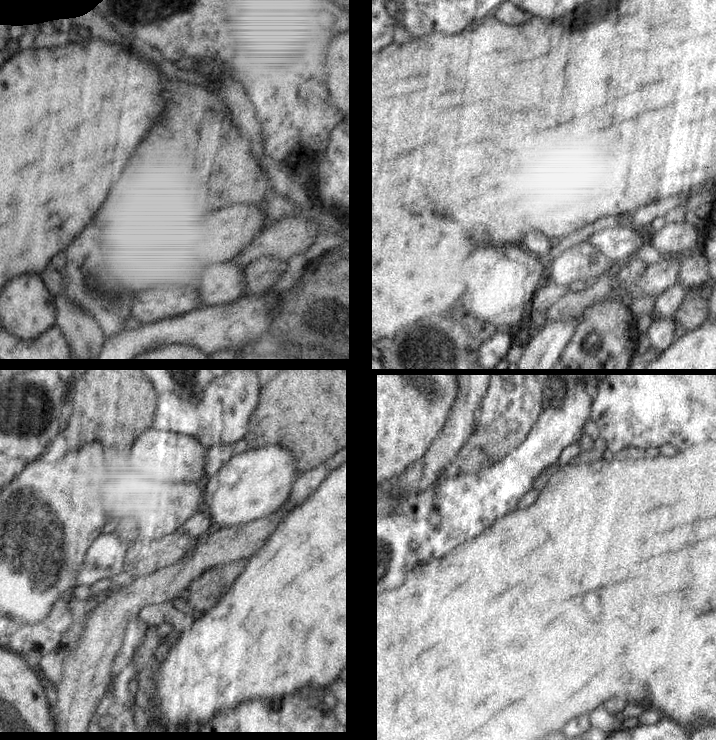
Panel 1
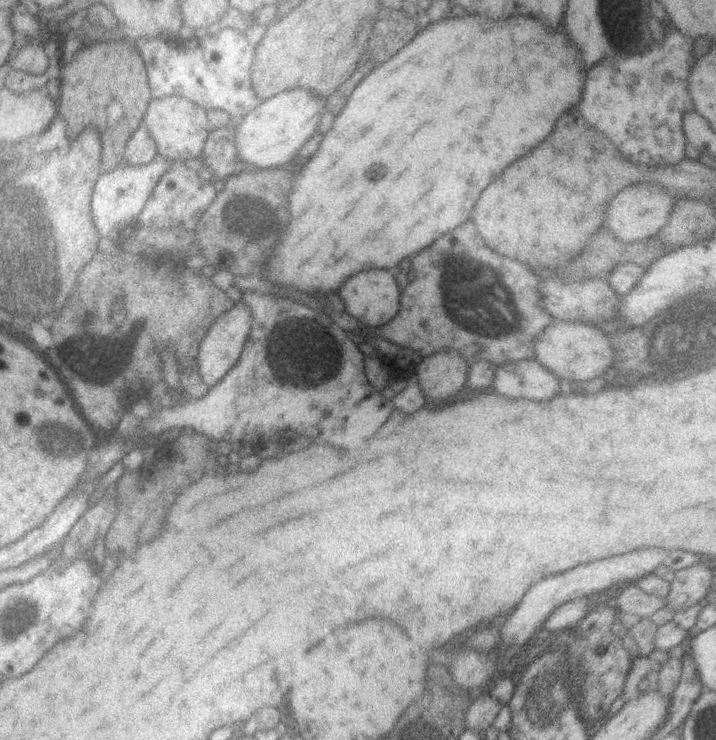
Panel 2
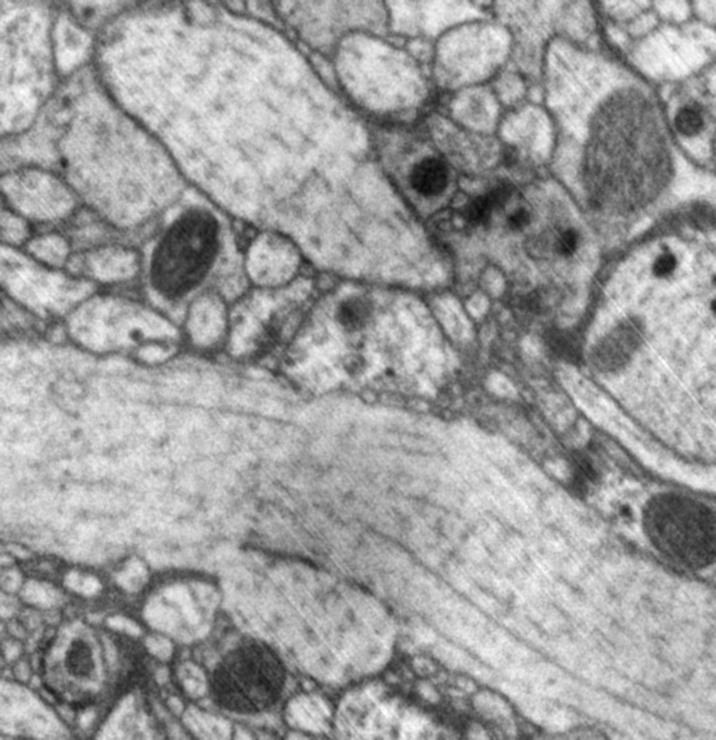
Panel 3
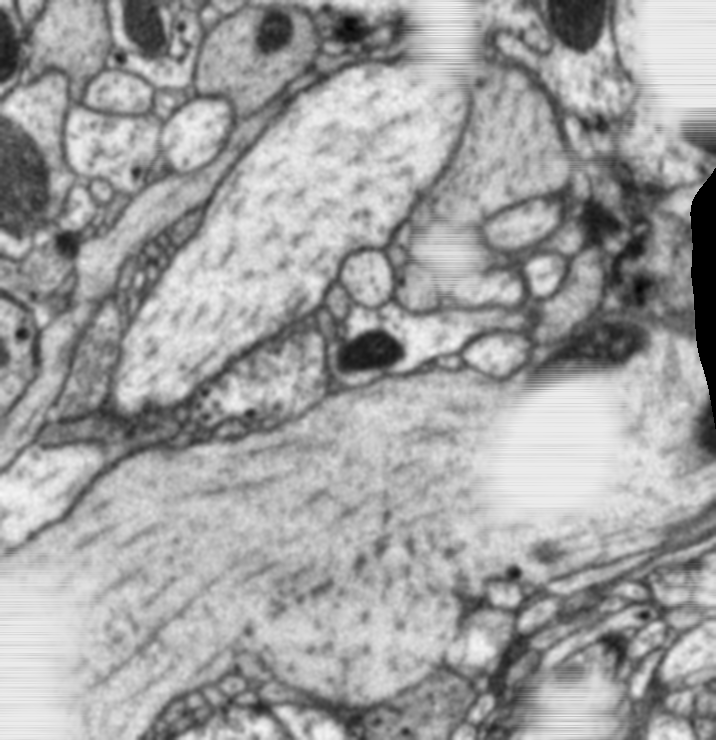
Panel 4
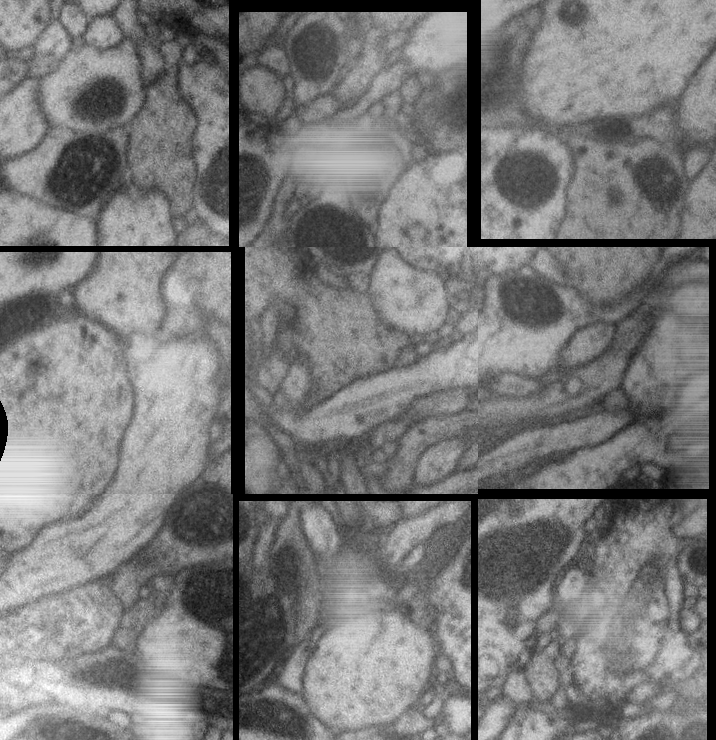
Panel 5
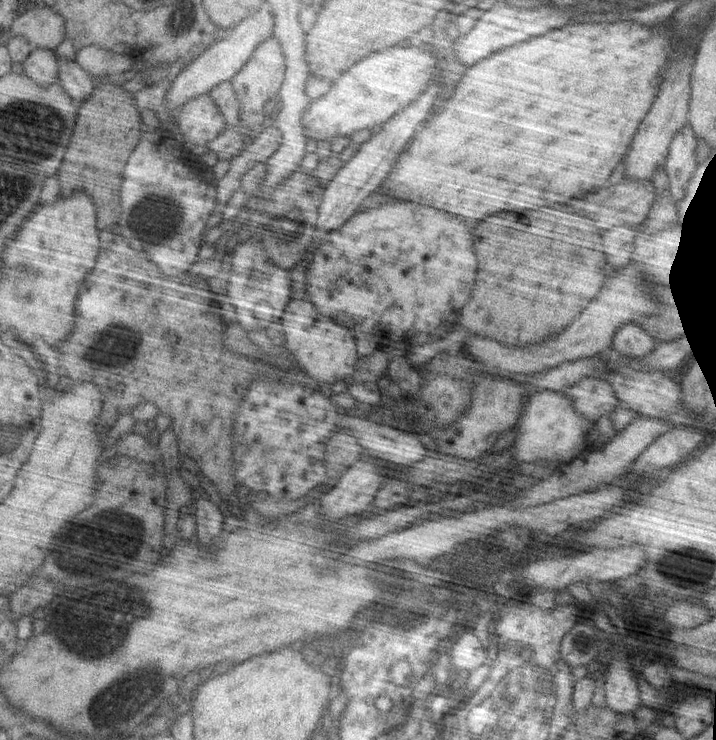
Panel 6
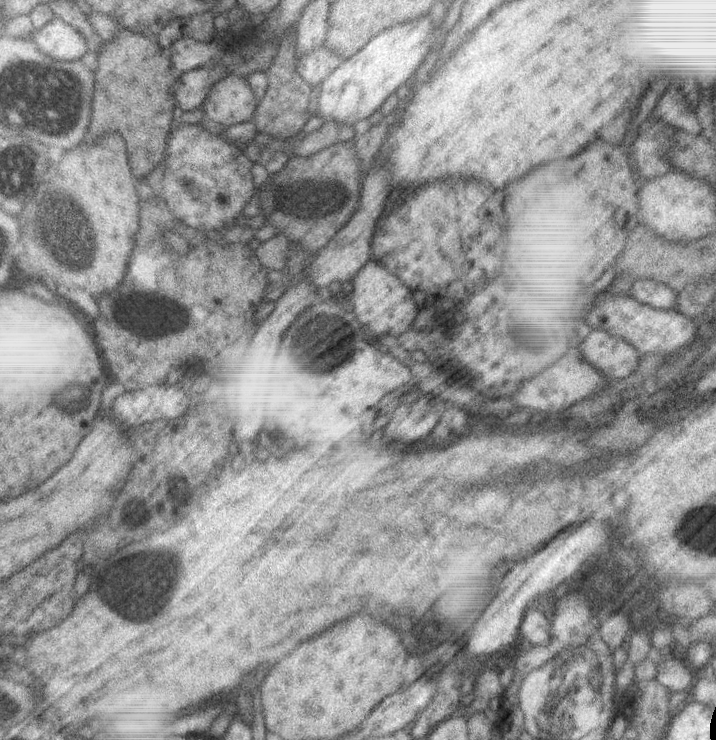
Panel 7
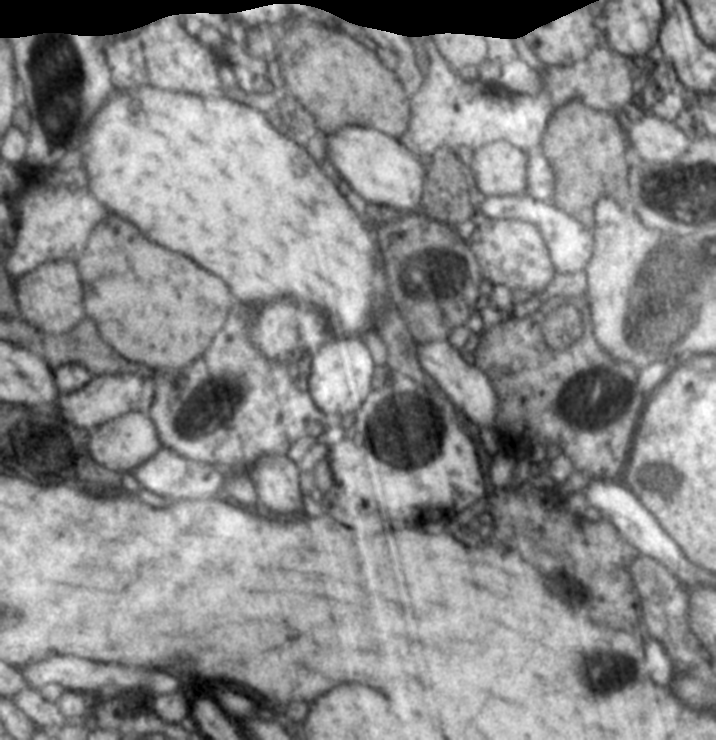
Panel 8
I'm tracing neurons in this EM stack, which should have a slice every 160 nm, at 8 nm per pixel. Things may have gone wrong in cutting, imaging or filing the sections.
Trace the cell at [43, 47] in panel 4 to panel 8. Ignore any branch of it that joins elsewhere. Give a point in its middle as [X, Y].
[587, 148]

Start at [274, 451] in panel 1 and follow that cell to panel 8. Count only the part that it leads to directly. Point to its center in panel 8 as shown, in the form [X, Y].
[378, 167]

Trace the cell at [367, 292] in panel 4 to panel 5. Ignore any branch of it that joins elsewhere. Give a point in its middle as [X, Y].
[414, 301]

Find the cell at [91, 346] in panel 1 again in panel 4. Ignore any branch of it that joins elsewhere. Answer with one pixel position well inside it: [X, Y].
[415, 289]

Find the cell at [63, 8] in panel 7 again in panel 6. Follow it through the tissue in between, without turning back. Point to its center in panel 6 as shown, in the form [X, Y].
[74, 82]

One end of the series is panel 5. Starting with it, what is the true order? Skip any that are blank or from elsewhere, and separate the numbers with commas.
5, 6, 7, 8, 2, 3, 1, 4

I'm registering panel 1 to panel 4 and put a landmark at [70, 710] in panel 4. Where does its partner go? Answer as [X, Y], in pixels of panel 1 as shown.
[444, 728]

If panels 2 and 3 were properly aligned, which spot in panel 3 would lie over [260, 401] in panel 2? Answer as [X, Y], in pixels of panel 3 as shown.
[401, 351]

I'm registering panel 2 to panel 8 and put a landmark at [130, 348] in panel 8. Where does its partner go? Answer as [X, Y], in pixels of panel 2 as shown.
[578, 254]

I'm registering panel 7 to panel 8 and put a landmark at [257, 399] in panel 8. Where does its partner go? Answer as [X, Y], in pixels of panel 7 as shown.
[467, 316]

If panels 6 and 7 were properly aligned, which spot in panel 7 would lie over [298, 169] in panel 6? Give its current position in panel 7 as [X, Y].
[341, 140]

